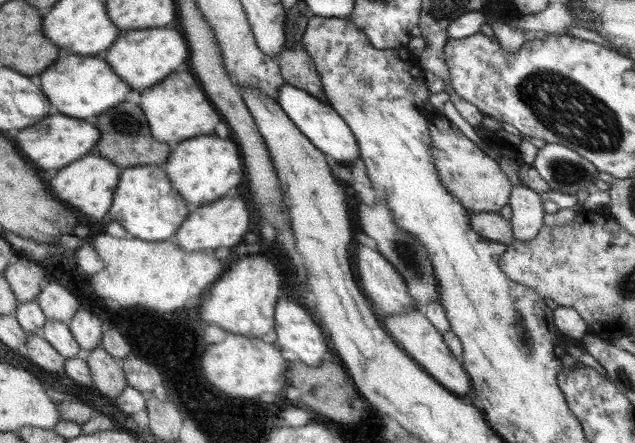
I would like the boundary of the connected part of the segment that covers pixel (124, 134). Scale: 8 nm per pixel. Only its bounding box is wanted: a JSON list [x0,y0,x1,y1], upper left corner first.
[92,101,173,168]

